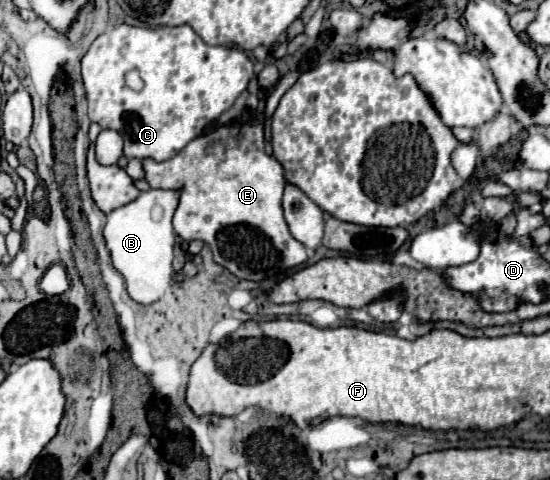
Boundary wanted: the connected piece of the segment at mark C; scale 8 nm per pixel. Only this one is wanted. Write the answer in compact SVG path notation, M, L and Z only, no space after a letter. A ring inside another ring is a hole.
M118 25L102 33L92 43L82 61L82 77L90 121L96 121L102 129L118 131L124 137L124 155L128 159L172 159L192 139L196 139L212 121L216 121L226 109L232 107L236 97L248 87L252 75L254 65L244 51L234 47L206 45L188 25L158 28ZM132 69L140 71L142 89L132 89L126 85L126 73Z

